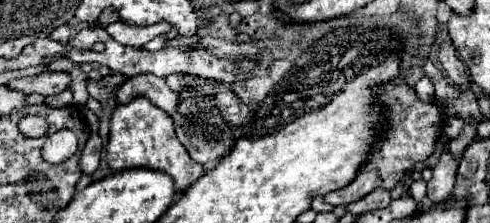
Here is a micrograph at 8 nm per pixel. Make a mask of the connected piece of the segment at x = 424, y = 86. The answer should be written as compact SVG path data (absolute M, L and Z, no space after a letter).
M422 75L422 79L414 85L414 89L418 91L420 99L426 99L426 101L434 99L434 83L432 83L432 79L428 75Z

